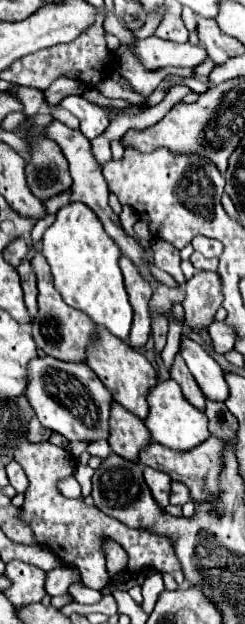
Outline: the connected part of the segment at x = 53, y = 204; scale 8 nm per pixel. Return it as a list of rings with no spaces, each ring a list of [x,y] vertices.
[[[71,189],[62,192],[61,194],[49,198],[47,202],[45,202],[45,206],[47,206],[47,214],[52,215],[56,214],[56,212],[63,206],[67,205],[70,201]]]

